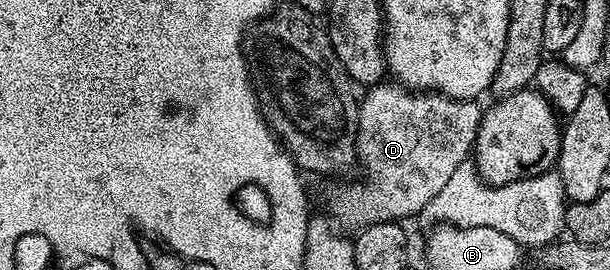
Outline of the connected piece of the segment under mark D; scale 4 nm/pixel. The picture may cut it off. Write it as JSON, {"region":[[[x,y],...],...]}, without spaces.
{"region":[[[381,81],[367,88],[358,103],[356,117],[356,157],[368,176],[364,183],[340,181],[328,199],[327,210],[337,224],[356,223],[357,228],[370,223],[405,221],[411,215],[419,216],[430,201],[446,186],[454,169],[469,158],[476,146],[476,130],[482,114],[481,104],[467,99],[451,99],[430,91],[409,91],[392,81]]]}

